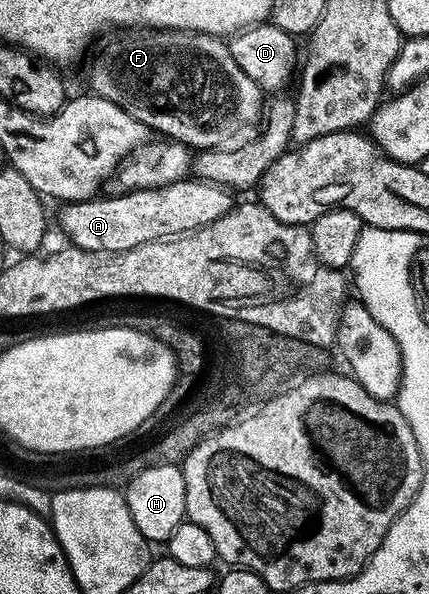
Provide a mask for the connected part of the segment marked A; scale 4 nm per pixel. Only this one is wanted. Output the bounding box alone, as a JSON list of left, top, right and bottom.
[59,179,233,253]

